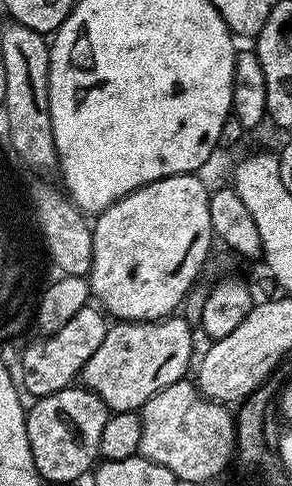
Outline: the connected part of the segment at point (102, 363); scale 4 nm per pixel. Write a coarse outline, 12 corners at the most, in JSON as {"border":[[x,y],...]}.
{"border":[[115,321],[80,375],[110,412],[187,377],[191,323]]}

